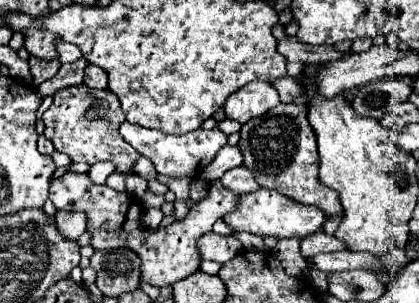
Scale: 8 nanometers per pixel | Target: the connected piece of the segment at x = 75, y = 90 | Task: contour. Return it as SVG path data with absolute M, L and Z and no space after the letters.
M85 85L65 87L53 95L53 105L43 113L45 137L55 145L59 153L71 157L73 163L95 165L99 161L111 161L115 171L123 177L133 175L133 165L141 157L119 135L119 125L125 121L119 99L109 89L91 89Z

